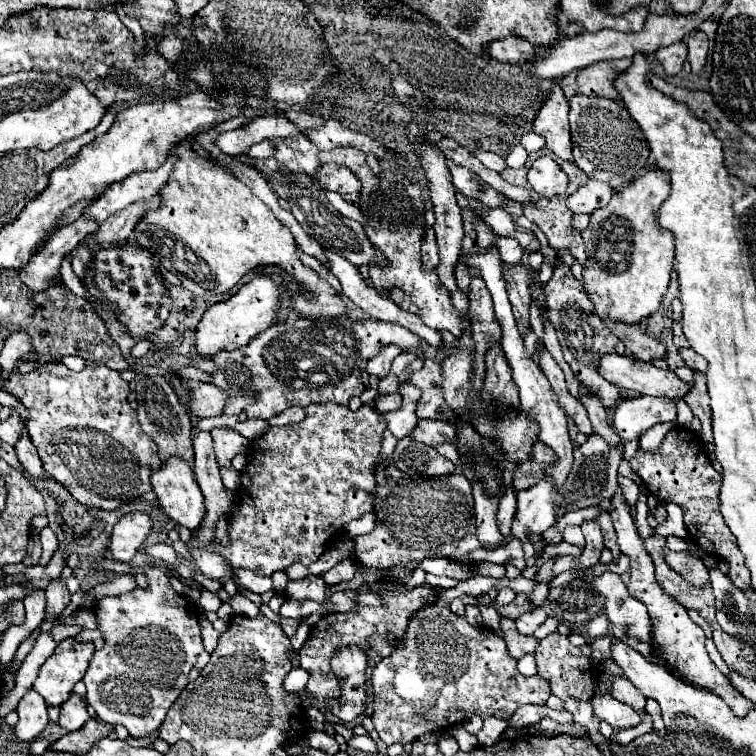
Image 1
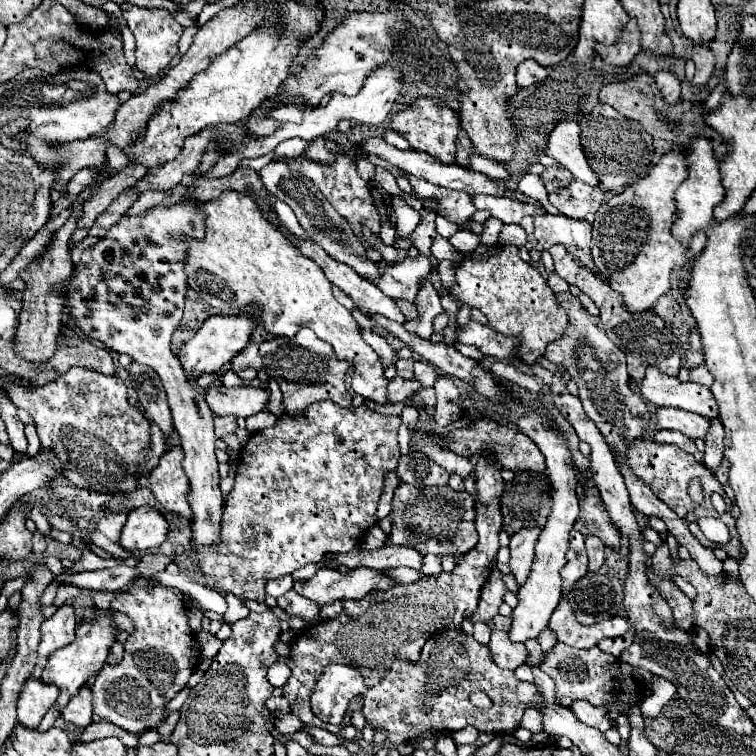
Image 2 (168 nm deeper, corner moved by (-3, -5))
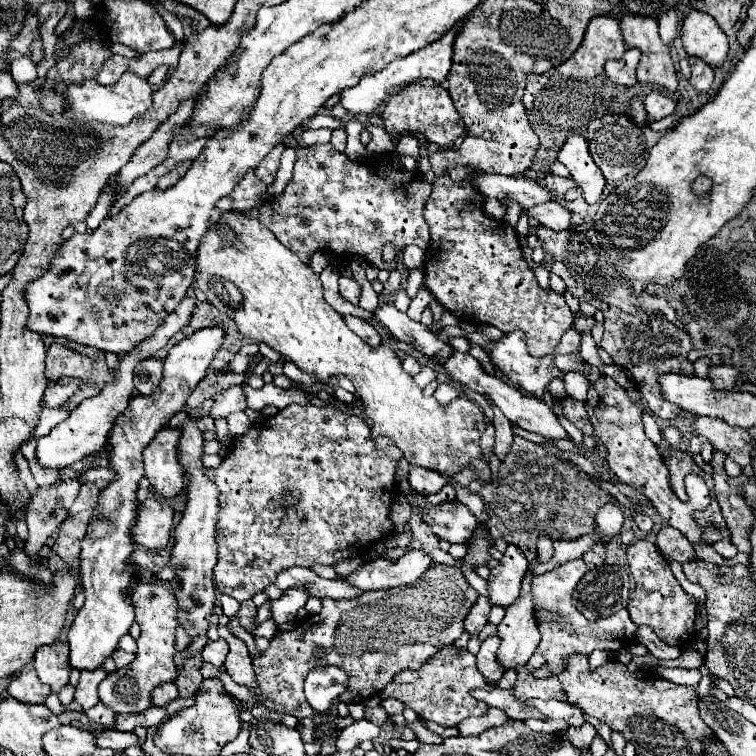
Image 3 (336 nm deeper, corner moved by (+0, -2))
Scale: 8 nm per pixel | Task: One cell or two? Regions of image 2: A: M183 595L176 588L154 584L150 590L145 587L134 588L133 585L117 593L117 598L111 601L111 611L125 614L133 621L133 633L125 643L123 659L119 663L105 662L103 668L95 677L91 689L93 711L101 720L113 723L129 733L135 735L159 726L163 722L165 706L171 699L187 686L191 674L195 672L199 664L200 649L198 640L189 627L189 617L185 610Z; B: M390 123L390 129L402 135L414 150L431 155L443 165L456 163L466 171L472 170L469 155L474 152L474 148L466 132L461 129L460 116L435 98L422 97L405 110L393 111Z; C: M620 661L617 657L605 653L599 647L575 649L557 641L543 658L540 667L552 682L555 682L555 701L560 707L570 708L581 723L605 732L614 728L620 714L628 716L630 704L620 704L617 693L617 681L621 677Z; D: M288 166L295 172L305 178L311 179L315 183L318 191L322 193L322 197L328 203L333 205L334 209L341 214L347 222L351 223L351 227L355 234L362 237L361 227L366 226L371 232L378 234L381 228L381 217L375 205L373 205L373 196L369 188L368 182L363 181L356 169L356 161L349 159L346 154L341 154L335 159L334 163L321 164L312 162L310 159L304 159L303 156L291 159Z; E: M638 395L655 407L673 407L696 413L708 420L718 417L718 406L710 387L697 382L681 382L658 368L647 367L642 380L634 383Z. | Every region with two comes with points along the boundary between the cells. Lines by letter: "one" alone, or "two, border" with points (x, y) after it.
A: one
B: two, border (461, 130), (454, 141), (454, 158), (456, 162)
C: two, border (570, 708), (579, 699), (596, 705), (605, 703), (615, 722)
D: one
E: one

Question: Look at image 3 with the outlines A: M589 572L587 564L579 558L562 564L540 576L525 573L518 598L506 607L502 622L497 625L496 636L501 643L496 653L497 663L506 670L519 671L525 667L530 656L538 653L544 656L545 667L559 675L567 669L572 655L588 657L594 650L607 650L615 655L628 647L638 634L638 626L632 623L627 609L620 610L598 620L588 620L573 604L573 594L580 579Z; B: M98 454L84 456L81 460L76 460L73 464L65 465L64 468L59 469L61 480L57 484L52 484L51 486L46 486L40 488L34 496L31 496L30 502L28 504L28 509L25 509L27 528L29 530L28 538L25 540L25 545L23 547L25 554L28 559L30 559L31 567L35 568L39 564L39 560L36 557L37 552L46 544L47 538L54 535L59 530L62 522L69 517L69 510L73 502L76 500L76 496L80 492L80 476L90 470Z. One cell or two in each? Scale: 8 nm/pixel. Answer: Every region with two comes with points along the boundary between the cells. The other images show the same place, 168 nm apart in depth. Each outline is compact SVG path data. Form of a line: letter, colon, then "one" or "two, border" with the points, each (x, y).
A: two, border (534, 575), (530, 582), (530, 595), (532, 598), (532, 616), (540, 634), (536, 652)
B: one

